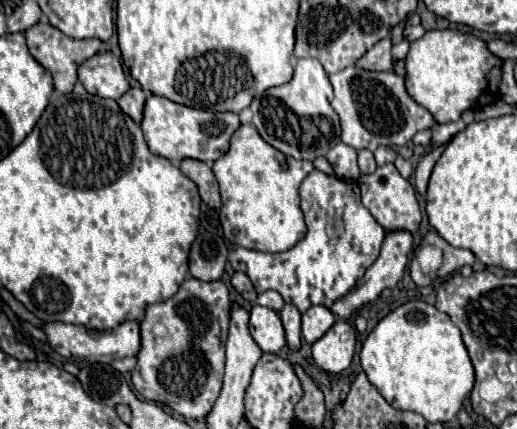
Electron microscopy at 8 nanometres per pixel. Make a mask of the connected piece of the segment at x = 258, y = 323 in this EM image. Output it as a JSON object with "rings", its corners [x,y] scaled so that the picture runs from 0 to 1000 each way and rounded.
{"rings":[[[493,709],[485,718],[482,765],[485,765],[485,783],[493,788],[493,797],[509,821],[540,821],[555,802],[544,741],[524,718],[509,718]]]}

